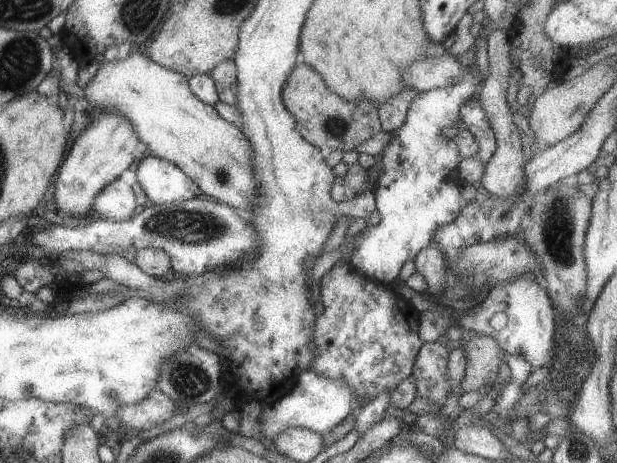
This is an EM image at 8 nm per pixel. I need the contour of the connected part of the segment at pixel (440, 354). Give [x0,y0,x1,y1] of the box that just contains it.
[412,340,450,407]

